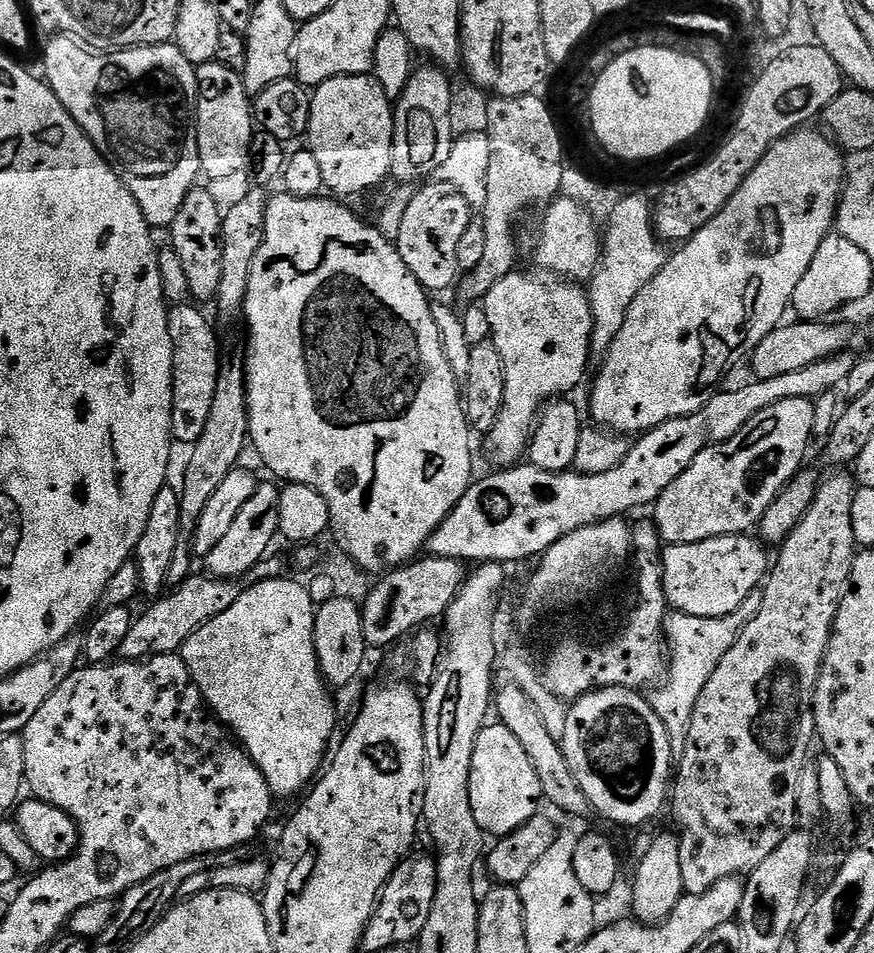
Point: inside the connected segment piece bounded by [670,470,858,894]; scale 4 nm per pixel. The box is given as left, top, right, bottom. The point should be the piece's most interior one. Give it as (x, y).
(734, 794)

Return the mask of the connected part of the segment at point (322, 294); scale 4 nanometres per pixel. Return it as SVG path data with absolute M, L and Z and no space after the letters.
M287 194L279 195L276 197L273 195L269 199L266 208L264 237L262 238L262 246L258 246L258 254L254 254L254 262L250 266L250 286L246 290L246 302L244 303L244 314L242 317L243 323L248 323L248 352L246 351L246 355L244 356L244 373L246 374L246 382L248 383L248 417L250 418L248 434L250 444L253 449L256 447L256 452L260 455L261 462L277 476L277 478L275 477L277 481L290 484L305 484L314 490L318 490L318 494L322 494L322 498L326 498L326 506L330 510L330 518L332 519L330 536L336 539L337 546L358 567L365 568L368 572L380 574L385 570L401 567L417 559L425 551L428 539L434 534L434 530L438 530L438 526L442 526L442 522L448 517L450 510L454 510L454 506L458 506L462 494L466 494L466 490L474 482L474 475L472 476L472 439L474 439L474 436L469 429L468 419L464 413L462 388L450 370L450 362L446 362L446 354L442 350L442 338L438 334L438 326L434 322L429 293L417 282L414 274L410 274L406 262L402 262L400 253L396 251L395 243L387 240L380 233L380 229L373 226L369 221L368 225L362 217L355 216L344 205L347 203L341 202L339 199L327 198L328 200L324 200L325 198L321 198L320 196L315 196L314 198L294 198Z

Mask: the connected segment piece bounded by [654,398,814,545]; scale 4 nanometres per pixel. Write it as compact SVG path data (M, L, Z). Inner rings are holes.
M786 398L766 406L734 438L721 444L710 446L666 486L666 490L657 498L654 505L654 523L660 531L661 541L665 545L702 542L719 536L739 536L748 534L759 525L768 507L778 498L782 489L795 478L797 472L805 467L804 455L808 452L808 443L814 440L814 403L806 398Z

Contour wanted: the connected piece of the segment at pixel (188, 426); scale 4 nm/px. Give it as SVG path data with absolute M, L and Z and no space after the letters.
M192 302L177 304L168 313L170 326L170 342L174 346L174 370L172 371L172 439L177 445L191 446L198 438L202 438L202 429L210 418L210 406L214 402L214 390L218 390L218 374L220 373L220 340L212 329L212 324L199 312Z

